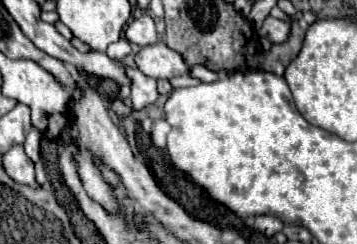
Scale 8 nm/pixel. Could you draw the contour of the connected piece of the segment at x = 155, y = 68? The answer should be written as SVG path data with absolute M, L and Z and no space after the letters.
M163 40L141 48L141 52L135 56L135 62L137 62L137 68L145 76L151 76L155 80L175 78L181 74L189 74L189 70L191 70L187 66L185 58L179 52L171 50Z

